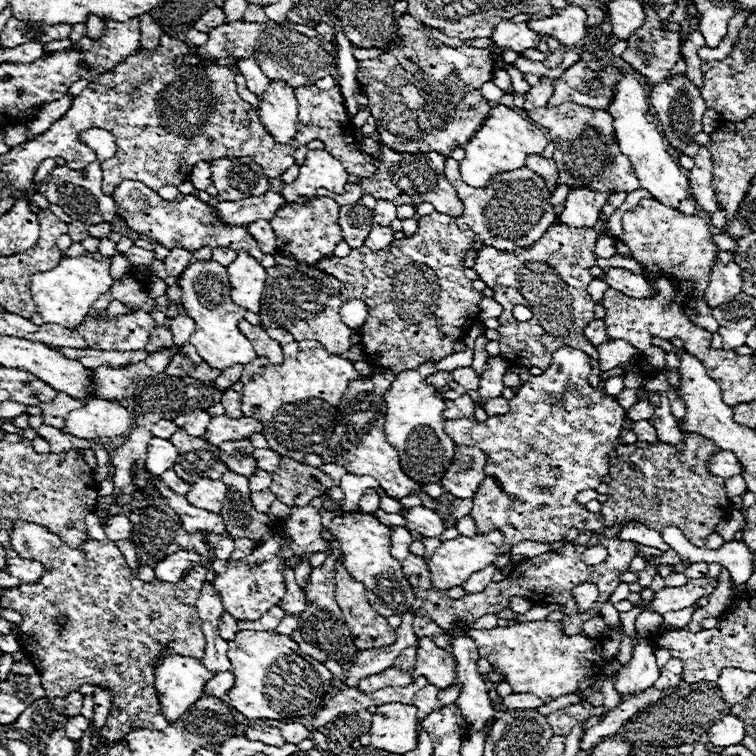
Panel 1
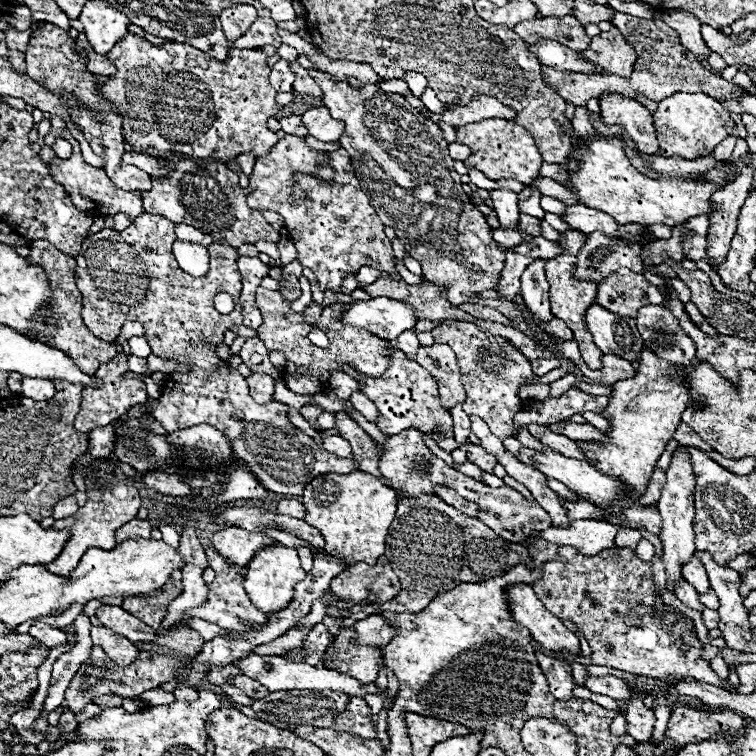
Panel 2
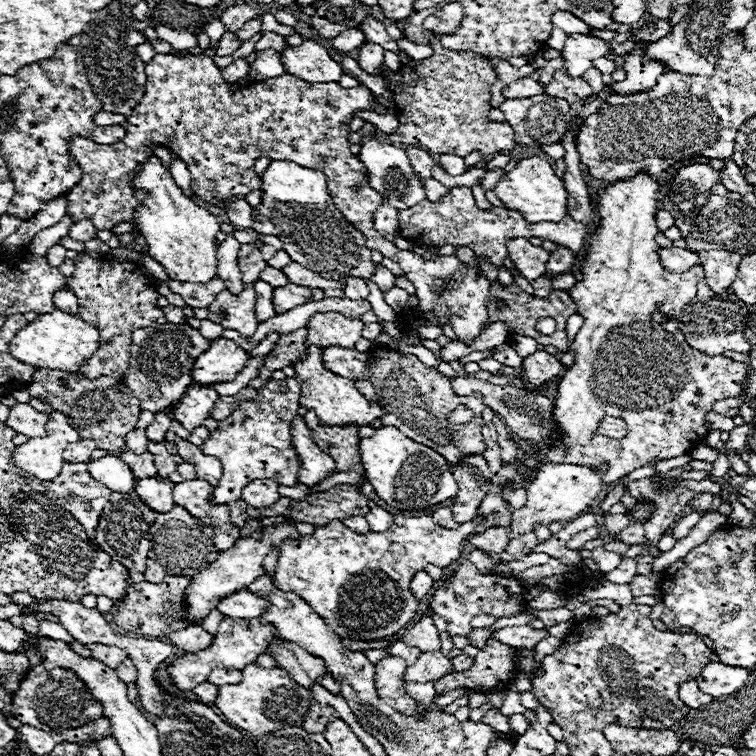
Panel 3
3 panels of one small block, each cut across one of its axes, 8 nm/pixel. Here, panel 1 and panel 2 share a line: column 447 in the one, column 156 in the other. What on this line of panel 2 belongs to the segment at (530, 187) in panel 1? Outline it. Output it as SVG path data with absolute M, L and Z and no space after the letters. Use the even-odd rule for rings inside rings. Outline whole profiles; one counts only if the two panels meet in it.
M135 151L125 153L122 158L123 164L134 165L143 171L147 172L150 176L158 178L158 176L166 176L166 170L160 168L160 162L154 156L142 154Z

